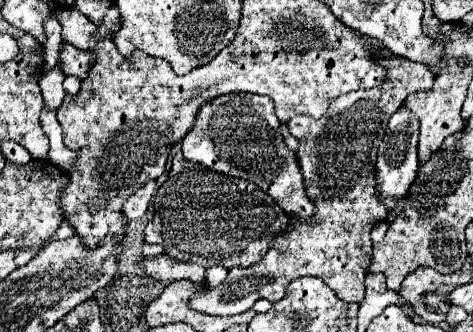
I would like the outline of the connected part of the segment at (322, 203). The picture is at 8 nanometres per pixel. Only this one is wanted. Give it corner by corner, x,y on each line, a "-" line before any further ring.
376,57
379,64
387,69
385,80
381,84
381,89
367,89
367,91
357,91
349,93
343,97
337,97
329,111
321,119
313,119
307,115
297,115
293,117
287,127
293,137
299,139
299,165
301,173
305,177
305,189
311,201
317,207
317,213
309,219
309,223
299,223
293,219
285,235
279,235
275,239
275,245
269,249
269,253
261,259
261,263
255,263
245,269
231,269
227,279
215,287
215,289
205,289
203,293
197,293
189,305
193,309
199,309
201,313
209,315
237,315
245,313
253,307
257,299
269,299
271,303
279,301
287,285
293,279
311,275
323,279
333,293
345,301
345,303
361,303
365,295
365,277
369,273
371,265
371,229
375,223
385,219
385,205
377,197
375,189
375,161
377,161
377,147
383,141
387,121
389,117
403,105
405,97
413,91
429,91
433,87
433,73
429,67
423,63
413,63
403,57

